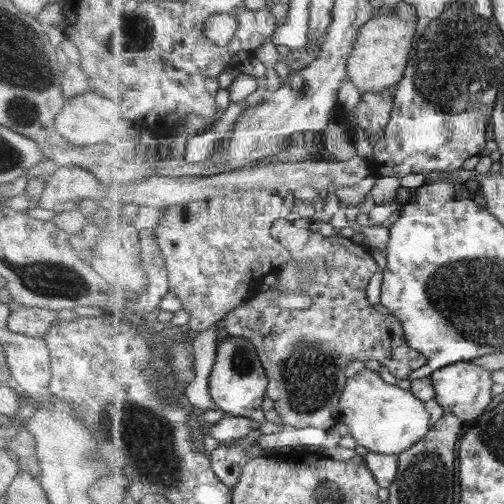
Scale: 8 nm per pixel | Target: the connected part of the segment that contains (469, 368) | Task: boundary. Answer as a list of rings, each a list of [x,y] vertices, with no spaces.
[[[462,361],[436,371],[431,379],[437,390],[437,402],[445,412],[456,413],[464,422],[476,422],[486,413],[486,408],[494,402],[493,371],[474,361]]]

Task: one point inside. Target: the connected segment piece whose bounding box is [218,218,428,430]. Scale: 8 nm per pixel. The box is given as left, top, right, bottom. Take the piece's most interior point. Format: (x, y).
(306, 352)

